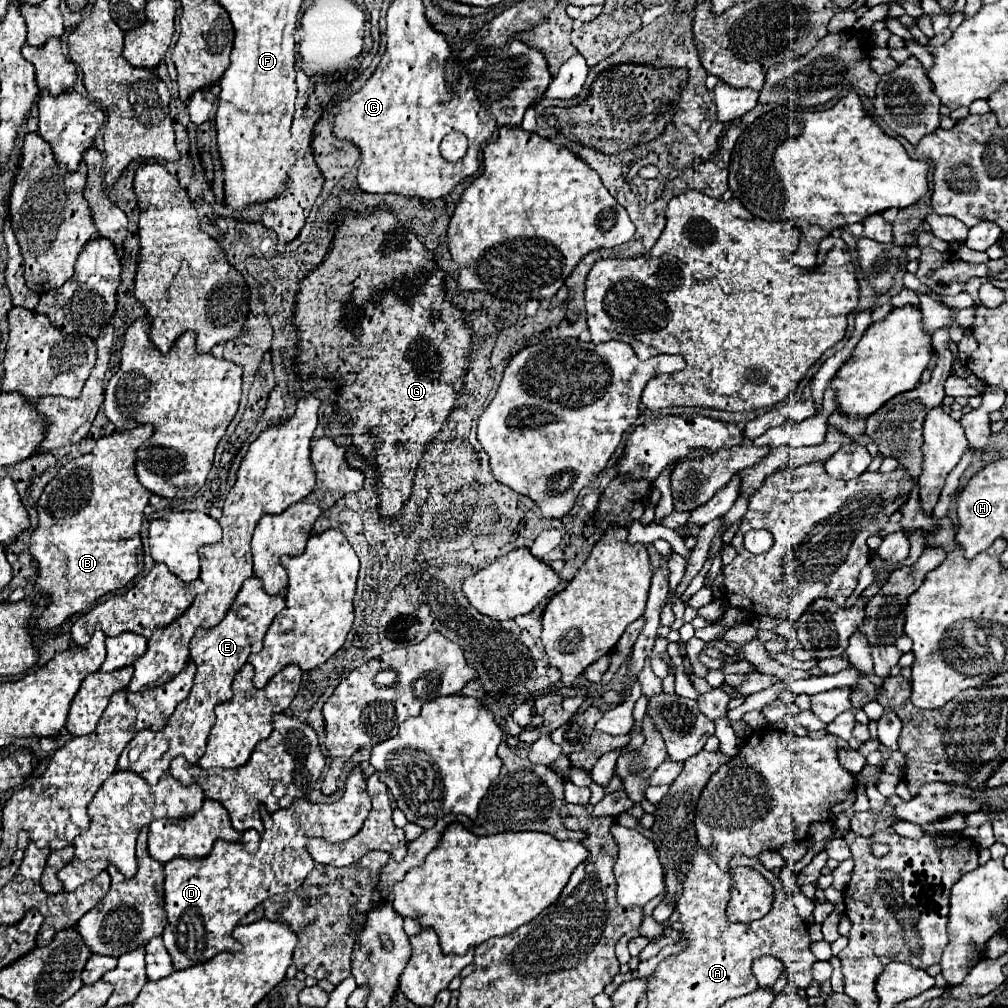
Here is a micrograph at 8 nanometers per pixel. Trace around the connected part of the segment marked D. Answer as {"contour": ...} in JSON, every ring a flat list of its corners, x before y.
{"contour":[[355,766,347,780,343,796,333,804,315,804,307,798,297,798,289,808,273,814,265,806,259,808,265,824,263,834,247,830,237,842,217,840,205,858,175,858,165,864,165,910,167,926,163,932,165,948,173,958,175,970,183,970,207,962,219,952,237,952,241,944,231,936,239,920,263,900,285,894,299,884,313,870,313,860,305,842,321,836,329,842,341,842,355,836,371,812,367,796,367,780,361,766]]}

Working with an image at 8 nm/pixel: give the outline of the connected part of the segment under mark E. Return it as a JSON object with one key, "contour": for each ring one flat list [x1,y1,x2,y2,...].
{"contour":[[251,576,243,582,237,598,233,600,227,616,215,628,199,628,195,632,195,640,189,644,189,658,197,664,195,684,189,696,179,702,175,712,169,716,167,724,161,730,144,729,136,733,131,744,127,744,125,754,119,758,119,770,133,770,139,772,149,784,155,784,165,770,169,770,169,762,175,756,185,756,187,762,197,764,199,756,205,752,207,736,215,724,213,708,217,702,231,698,231,682,241,666,247,662,251,652,259,652,263,646,263,636,271,626,273,618,285,608,285,598,281,594,269,596,263,590,263,584,257,576]]}

